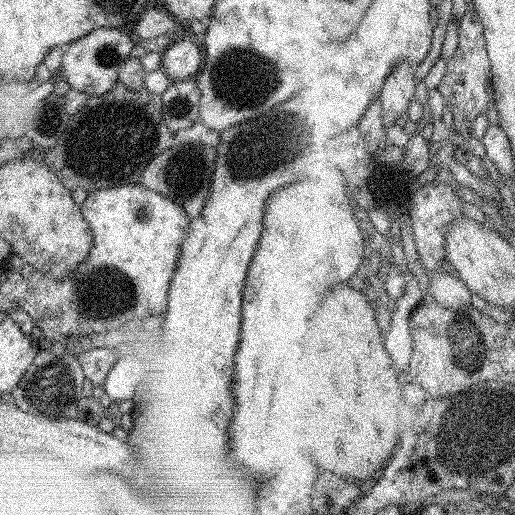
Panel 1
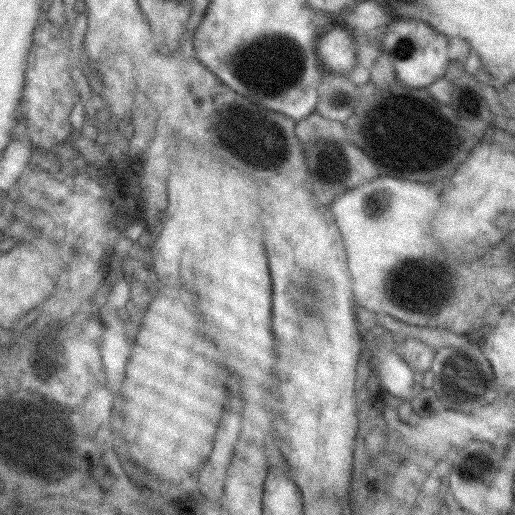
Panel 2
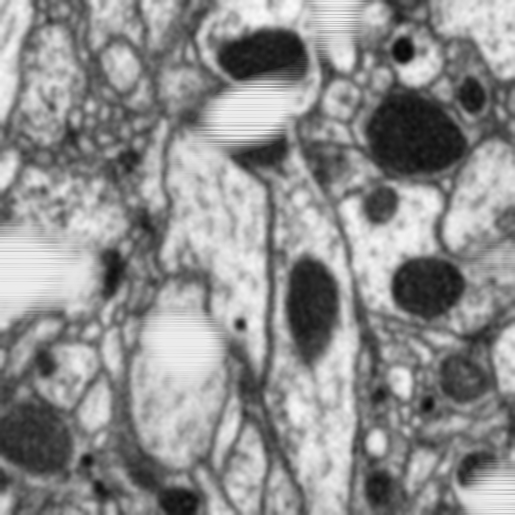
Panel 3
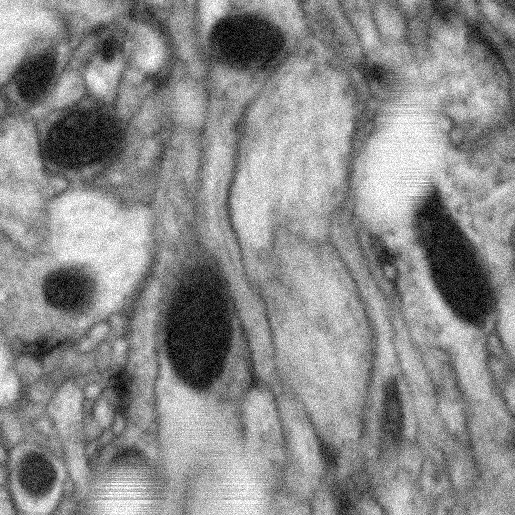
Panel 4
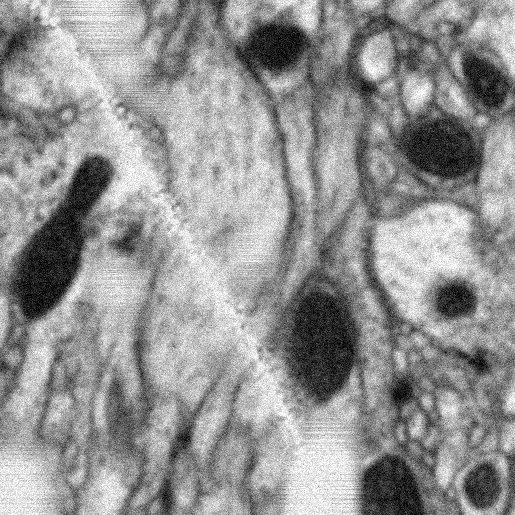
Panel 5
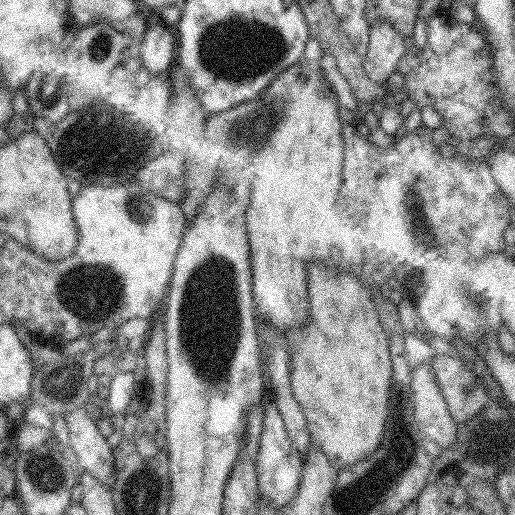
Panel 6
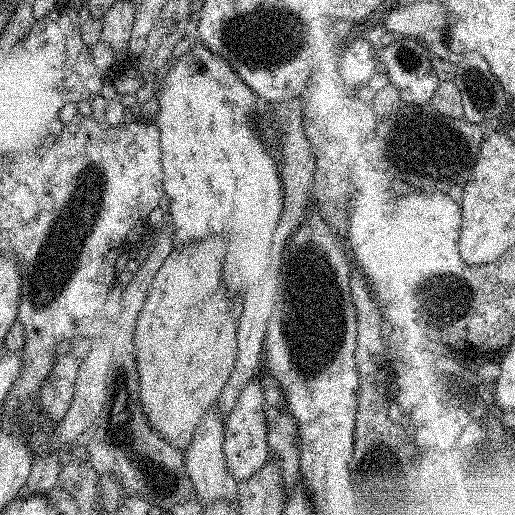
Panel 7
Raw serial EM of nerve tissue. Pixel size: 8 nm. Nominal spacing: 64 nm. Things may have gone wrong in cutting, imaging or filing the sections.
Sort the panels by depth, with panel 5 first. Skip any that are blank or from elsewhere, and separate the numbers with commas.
5, 4, 7, 6, 3, 2, 1

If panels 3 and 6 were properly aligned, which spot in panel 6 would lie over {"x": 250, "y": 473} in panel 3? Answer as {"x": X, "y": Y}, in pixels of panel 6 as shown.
{"x": 274, "y": 477}

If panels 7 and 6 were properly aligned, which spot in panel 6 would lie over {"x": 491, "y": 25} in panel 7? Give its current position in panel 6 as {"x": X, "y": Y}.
{"x": 16, "y": 11}

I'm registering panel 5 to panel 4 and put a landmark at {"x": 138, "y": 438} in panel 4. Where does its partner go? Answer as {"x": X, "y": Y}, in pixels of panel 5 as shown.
{"x": 381, "y": 447}

